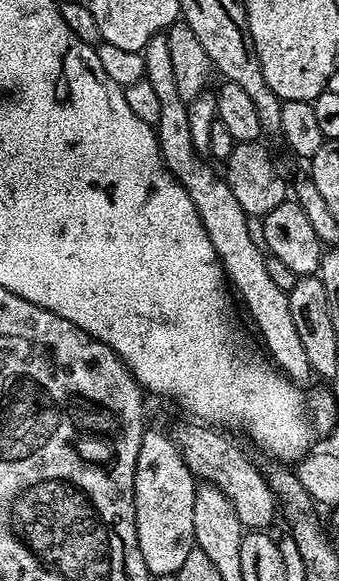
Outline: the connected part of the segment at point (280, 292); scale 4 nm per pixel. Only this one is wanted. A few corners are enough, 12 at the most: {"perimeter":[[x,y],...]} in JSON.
{"perimeter":[[164,33],[147,41],[157,144],[245,302],[264,354],[314,378],[289,296],[271,282],[243,205],[191,145]]}

